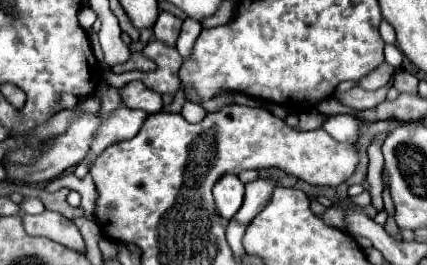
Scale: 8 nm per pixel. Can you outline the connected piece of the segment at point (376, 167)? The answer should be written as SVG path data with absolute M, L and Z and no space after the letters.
M381 132L375 136L375 142L371 142L367 154L369 154L369 172L367 172L367 180L371 184L371 198L373 198L373 206L379 210L383 208L383 200L381 200L381 192L383 192L383 182L381 182L381 174L383 174L383 154L381 154L381 142L387 138L387 132Z

